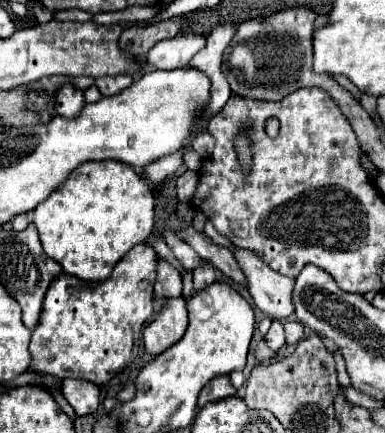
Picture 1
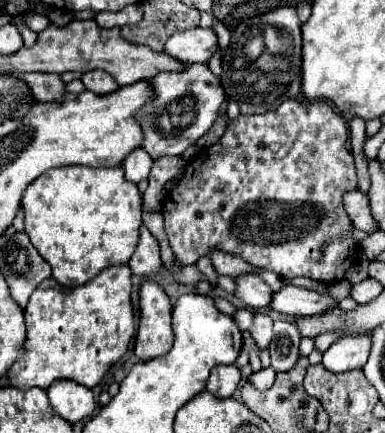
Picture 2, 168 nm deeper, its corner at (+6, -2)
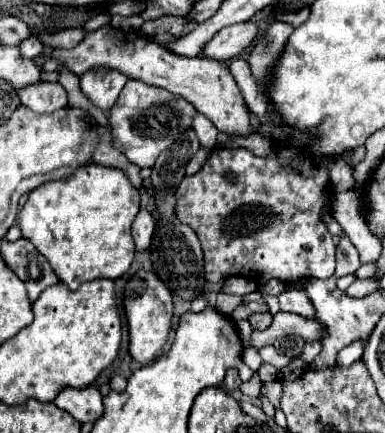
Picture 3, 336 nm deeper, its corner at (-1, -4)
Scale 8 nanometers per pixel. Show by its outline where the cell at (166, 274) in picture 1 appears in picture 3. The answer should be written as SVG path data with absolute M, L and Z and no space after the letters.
M144 209L138 213L136 221L132 223L132 237L134 237L134 243L136 243L136 249L140 253L148 251L150 245L152 245L152 239L154 239L154 231L156 231L156 221L150 213L146 213Z

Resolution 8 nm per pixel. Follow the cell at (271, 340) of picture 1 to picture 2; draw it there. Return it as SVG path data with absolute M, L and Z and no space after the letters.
M255 311L255 319L253 325L249 327L249 333L261 349L267 349L273 337L273 319L263 311Z

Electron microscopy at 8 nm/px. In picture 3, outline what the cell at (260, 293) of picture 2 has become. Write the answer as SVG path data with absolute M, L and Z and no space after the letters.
M286 289L284 293L278 295L278 303L280 303L282 311L300 313L304 317L314 317L312 307L308 305L308 297L302 289Z

